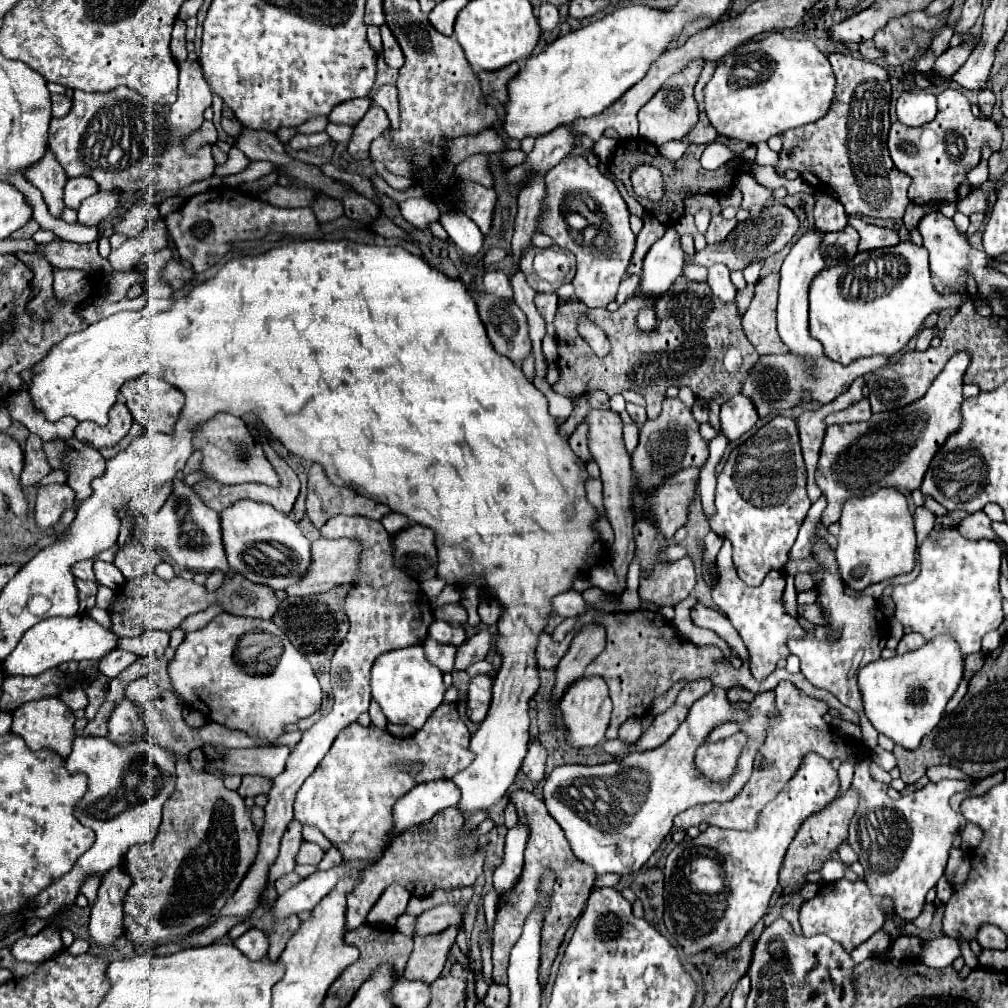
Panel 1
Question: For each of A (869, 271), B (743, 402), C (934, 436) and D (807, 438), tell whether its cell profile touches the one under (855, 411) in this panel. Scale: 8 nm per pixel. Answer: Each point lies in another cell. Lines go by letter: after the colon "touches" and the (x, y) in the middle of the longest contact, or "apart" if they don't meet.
A: apart
B: apart
C: touches (850, 422)
D: touches (825, 417)

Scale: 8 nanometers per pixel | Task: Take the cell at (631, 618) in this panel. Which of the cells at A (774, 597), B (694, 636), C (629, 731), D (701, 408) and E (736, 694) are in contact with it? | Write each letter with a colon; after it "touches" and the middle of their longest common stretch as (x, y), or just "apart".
A: touches (754, 676)
B: touches (705, 645)
C: touches (624, 722)
D: apart
E: touches (742, 689)

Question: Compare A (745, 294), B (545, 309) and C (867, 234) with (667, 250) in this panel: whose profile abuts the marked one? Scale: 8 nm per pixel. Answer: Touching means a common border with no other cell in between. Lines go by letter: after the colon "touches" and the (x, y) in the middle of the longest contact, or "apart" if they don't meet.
A: apart
B: apart
C: apart

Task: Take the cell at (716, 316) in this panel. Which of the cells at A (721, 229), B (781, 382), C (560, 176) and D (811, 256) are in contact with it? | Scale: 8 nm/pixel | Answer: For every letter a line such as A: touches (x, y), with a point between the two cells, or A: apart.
A: apart
B: touches (748, 373)
C: touches (586, 305)
D: apart

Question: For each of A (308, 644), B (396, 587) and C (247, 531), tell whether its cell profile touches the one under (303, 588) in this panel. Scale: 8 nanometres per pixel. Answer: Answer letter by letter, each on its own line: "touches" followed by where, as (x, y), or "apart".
A: touches (320, 593)
B: touches (355, 542)
C: touches (306, 570)

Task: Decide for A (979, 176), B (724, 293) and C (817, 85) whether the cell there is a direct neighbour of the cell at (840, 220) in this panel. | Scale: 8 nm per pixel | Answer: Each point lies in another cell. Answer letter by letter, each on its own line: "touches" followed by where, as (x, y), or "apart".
A: apart
B: apart
C: apart

